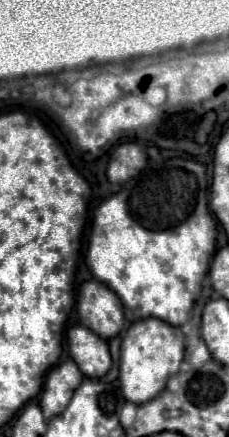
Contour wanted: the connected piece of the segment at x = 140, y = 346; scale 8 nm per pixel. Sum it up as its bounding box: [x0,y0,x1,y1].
[119,319,185,405]

